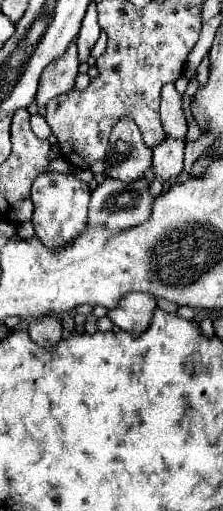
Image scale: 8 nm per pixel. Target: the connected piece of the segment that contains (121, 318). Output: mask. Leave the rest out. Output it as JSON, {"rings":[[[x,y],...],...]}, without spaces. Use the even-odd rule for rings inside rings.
{"rings":[[[131,292],[121,300],[119,308],[109,310],[107,316],[121,330],[127,330],[133,336],[139,336],[151,324],[155,308],[157,308],[157,298],[141,292]]]}

